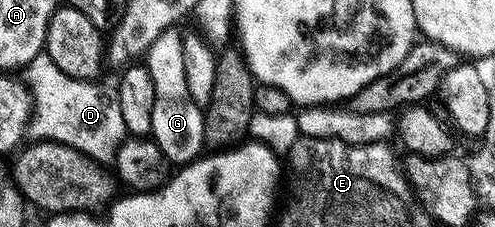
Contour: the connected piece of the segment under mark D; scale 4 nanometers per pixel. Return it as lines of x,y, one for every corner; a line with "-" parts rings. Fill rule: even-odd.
46,53
33,57
27,63
25,74
25,86
31,92
31,120
26,134
35,141
69,145
96,163
114,164
115,154
128,138
118,94
114,90
106,91
102,82
74,79
69,73
61,73

